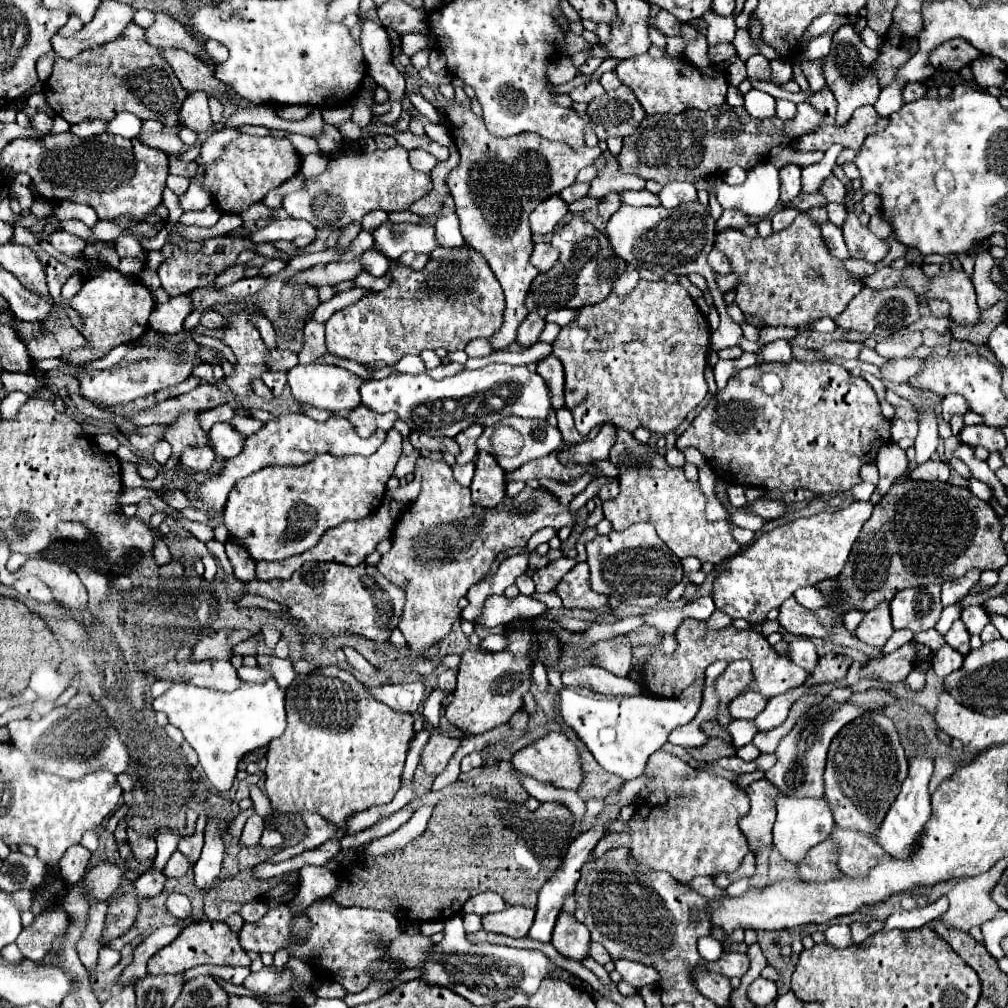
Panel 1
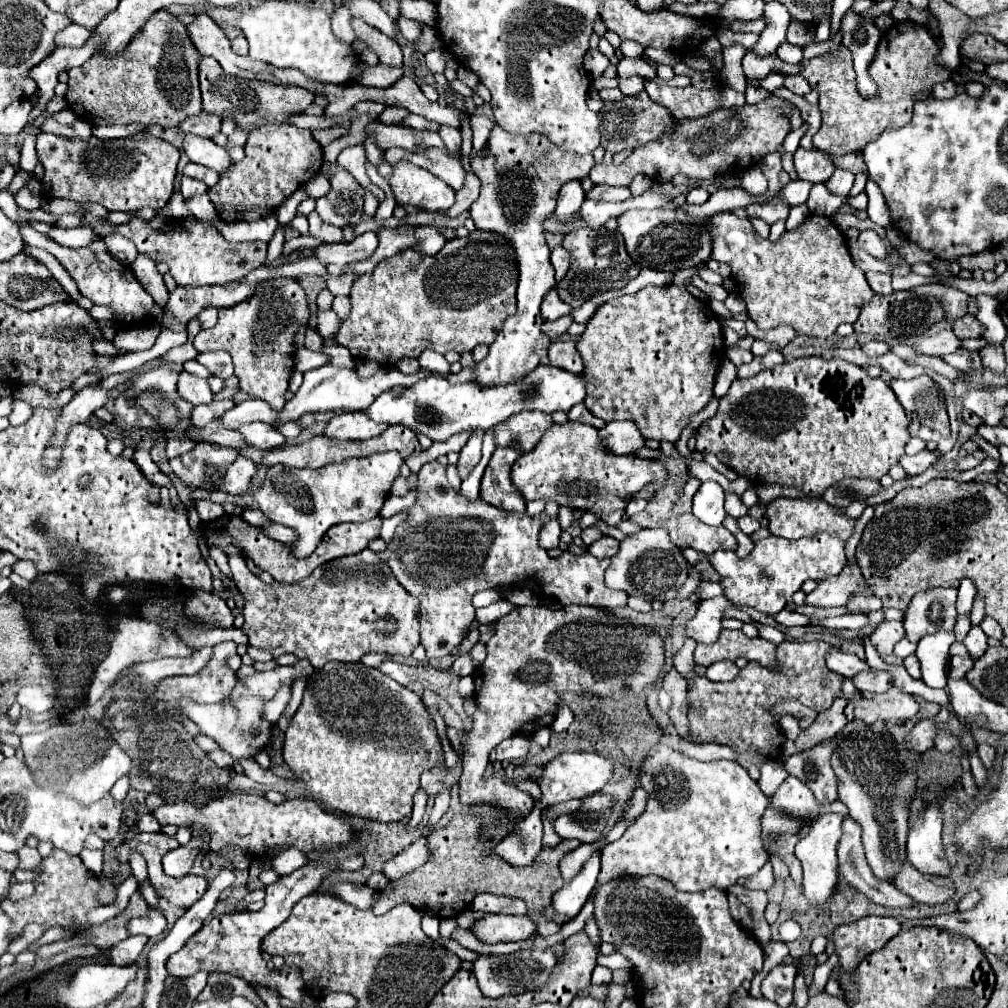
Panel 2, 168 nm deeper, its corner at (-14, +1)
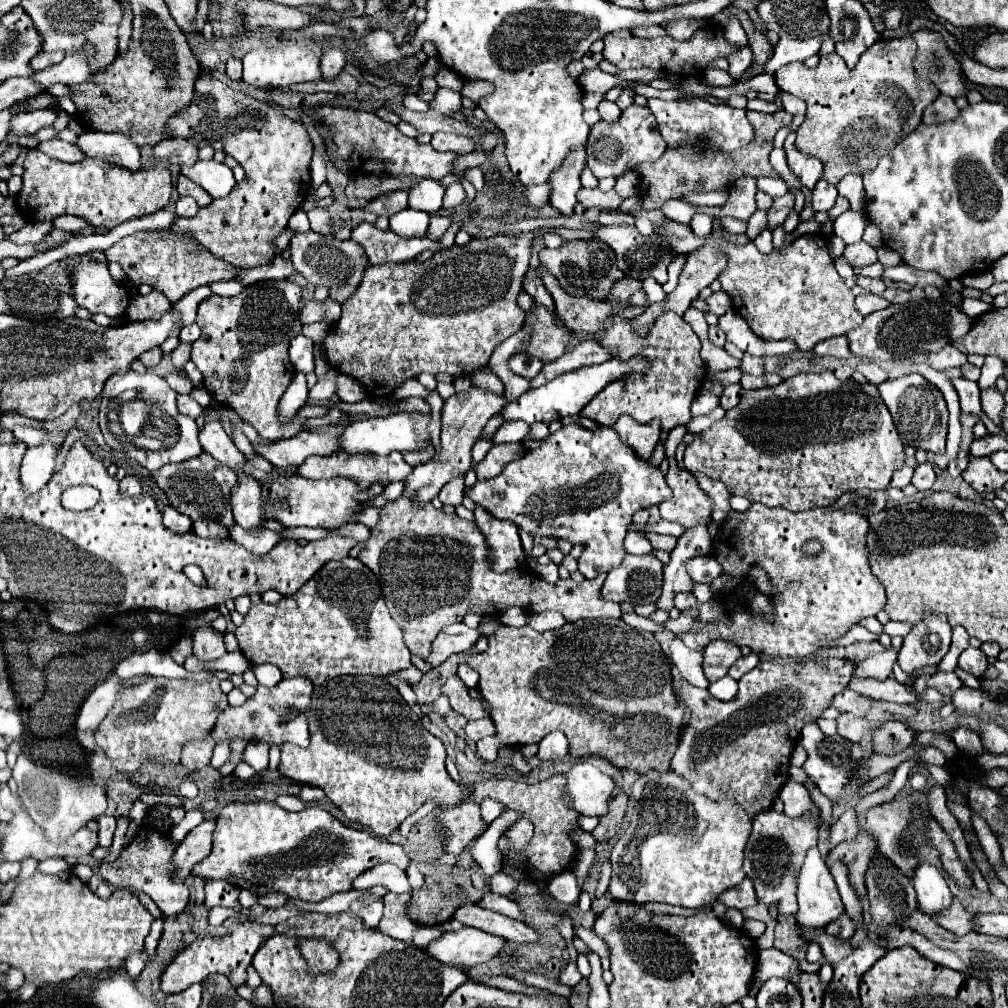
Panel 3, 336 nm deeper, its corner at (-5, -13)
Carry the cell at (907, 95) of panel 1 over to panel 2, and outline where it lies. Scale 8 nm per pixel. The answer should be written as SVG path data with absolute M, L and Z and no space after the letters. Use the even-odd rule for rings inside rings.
M952 80L936 84L932 90L932 96L934 98L954 98L956 96L956 84Z

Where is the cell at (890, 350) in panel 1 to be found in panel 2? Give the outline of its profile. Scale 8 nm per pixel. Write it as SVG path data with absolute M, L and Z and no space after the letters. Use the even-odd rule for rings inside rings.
M942 330L936 336L928 336L922 342L918 342L914 348L918 348L924 354L932 354L932 356L944 356L950 354L954 350L960 348L960 340L956 338L956 334L952 330Z

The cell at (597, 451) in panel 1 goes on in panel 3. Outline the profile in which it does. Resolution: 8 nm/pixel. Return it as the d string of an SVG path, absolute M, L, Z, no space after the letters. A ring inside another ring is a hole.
M621 416L611 428L619 434L621 442L629 446L641 460L647 460L653 454L661 434L657 420L649 424L637 424L631 416Z

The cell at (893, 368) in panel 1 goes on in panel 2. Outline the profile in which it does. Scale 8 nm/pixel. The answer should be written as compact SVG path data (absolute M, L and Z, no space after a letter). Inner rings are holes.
M958 348L954 354L944 356L944 360L946 360L948 364L952 364L956 370L962 370L962 372L980 370L980 368L982 368L982 358L980 358L980 354L978 354L978 352L964 350L964 348Z

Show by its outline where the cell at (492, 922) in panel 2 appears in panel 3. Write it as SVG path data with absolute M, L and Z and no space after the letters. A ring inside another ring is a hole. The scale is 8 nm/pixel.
M461 928L459 932L445 932L425 950L431 956L437 956L443 964L453 964L465 970L495 958L503 946L505 940L501 936L485 934L477 928Z

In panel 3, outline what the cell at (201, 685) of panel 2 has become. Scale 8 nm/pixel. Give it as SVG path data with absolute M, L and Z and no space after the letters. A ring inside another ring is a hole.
M211 672L205 682L189 678L139 678L133 688L123 692L99 724L95 730L95 742L105 750L119 772L135 772L145 760L177 764L183 744L201 738L207 730L211 730L217 714L227 708L227 694L219 688L219 682L221 680L215 672Z

